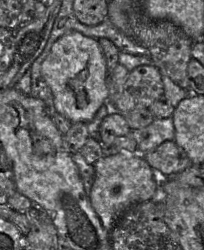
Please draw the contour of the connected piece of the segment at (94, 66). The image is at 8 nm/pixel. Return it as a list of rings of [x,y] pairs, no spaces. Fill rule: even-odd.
[[[78,31],[65,33],[53,44],[43,61],[41,74],[52,92],[57,112],[73,123],[88,123],[102,105],[110,103],[106,60],[96,38]]]

